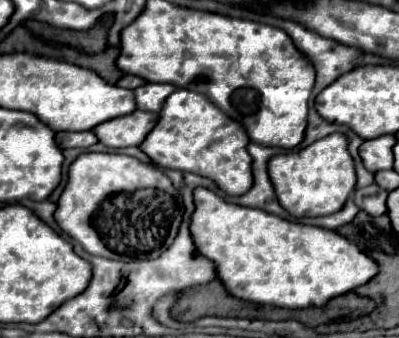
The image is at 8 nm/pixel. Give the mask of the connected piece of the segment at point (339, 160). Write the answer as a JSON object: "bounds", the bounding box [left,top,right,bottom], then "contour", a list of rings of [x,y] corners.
{"bounds":[268,132,356,218],"contour":[[[340,132],[320,138],[300,152],[274,156],[268,164],[268,172],[278,194],[278,202],[294,218],[328,216],[338,212],[356,186],[356,170],[348,152],[348,138]]]}

